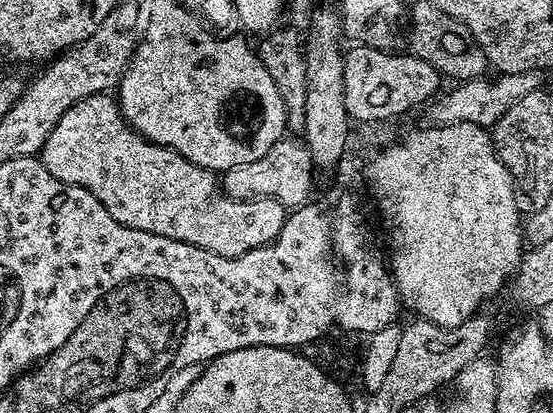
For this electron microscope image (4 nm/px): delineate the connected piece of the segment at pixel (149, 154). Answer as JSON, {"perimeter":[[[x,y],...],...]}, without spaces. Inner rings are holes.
{"perimeter":[[[103,93],[75,103],[64,113],[39,159],[55,179],[91,191],[111,211],[111,219],[215,255],[242,257],[247,251],[271,245],[287,220],[286,207],[279,199],[251,197],[240,201],[229,197],[214,170],[199,167],[174,149],[139,136],[125,122],[116,100]]]}

